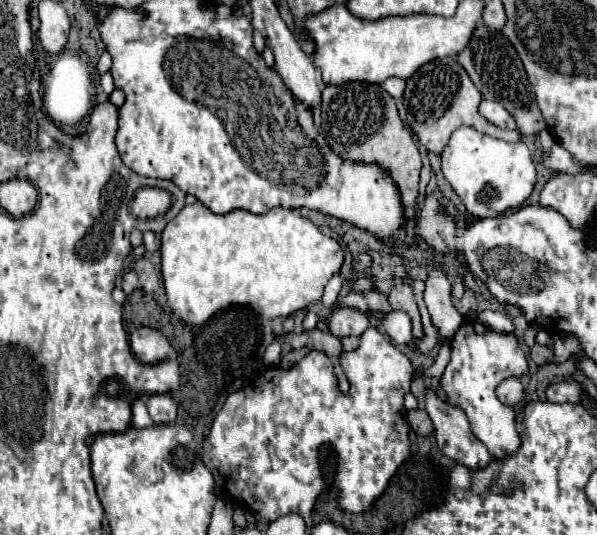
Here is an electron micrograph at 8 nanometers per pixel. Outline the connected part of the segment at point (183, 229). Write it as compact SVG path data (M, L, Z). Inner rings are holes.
M197 201L185 205L163 229L161 261L171 311L187 325L202 327L213 313L227 305L249 305L263 317L289 317L321 301L327 281L341 271L345 255L343 247L335 239L325 237L309 219L301 217L293 209L273 207L265 215L253 215L249 211L215 215Z

